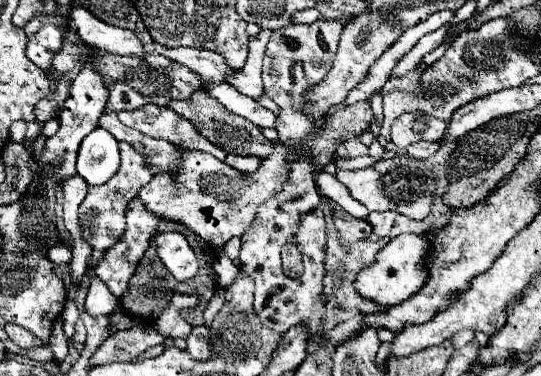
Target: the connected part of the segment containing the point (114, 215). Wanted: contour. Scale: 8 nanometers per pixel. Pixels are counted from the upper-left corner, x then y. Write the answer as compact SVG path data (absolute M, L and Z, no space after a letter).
M118 143L118 149L120 149L122 163L116 175L100 187L88 187L88 195L80 205L82 235L94 249L108 249L122 237L126 227L126 221L124 221L126 205L138 195L138 189L142 189L142 185L150 181L150 169L144 165L142 155L128 143Z

